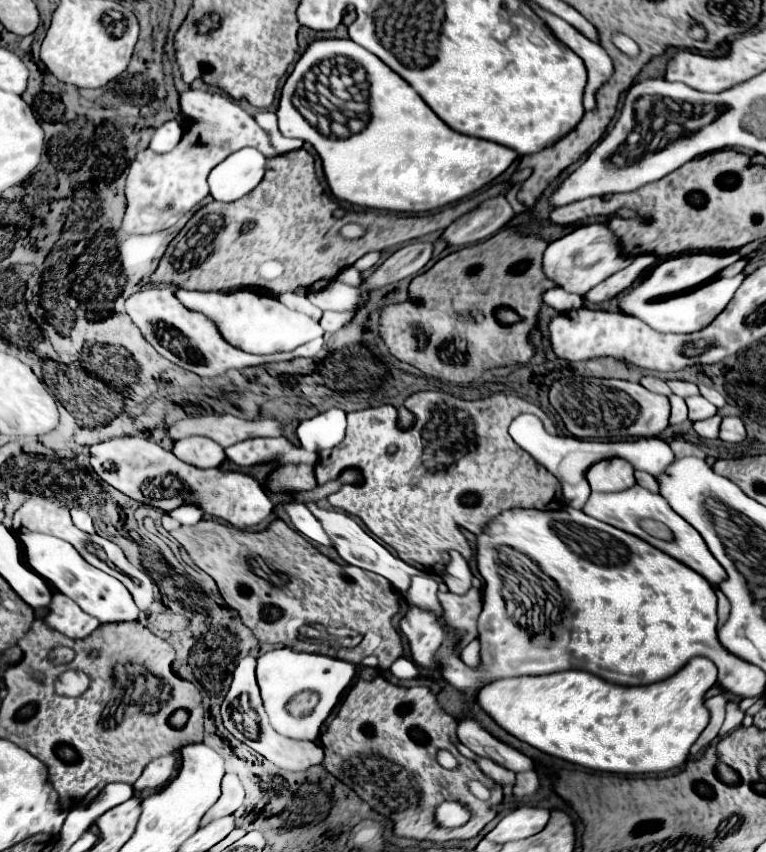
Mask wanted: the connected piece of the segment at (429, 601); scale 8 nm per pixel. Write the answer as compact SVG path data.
M413 575L411 577L411 591L409 591L409 599L425 609L433 609L435 613L441 611L439 609L439 601L437 601L437 587L439 583L429 575Z

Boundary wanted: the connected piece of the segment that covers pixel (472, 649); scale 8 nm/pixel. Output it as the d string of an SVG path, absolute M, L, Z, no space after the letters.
M475 639L465 649L463 649L463 655L461 655L461 661L467 663L470 667L476 667L480 661L480 644Z

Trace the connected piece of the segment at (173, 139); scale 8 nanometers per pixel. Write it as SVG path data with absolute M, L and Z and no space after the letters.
M170 120L163 127L157 129L157 133L151 139L149 149L153 151L171 151L171 147L175 147L183 137L183 129L176 120Z

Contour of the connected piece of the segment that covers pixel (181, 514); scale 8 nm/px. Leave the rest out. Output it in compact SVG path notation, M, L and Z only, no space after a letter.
M183 505L183 507L177 507L175 511L169 511L167 515L179 521L181 525L197 525L203 519L203 509L195 505Z

